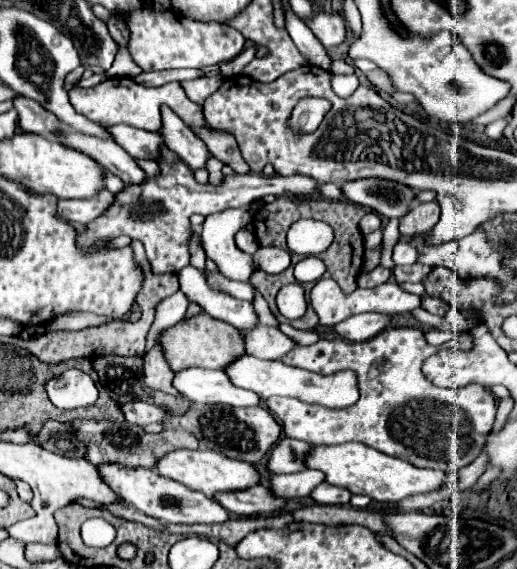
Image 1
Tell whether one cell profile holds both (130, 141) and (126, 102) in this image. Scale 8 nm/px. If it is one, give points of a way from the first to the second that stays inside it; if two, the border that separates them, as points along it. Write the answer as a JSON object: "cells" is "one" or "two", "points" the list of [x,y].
{"cells":"two","points":[[104,127],[113,127],[113,125],[127,124],[129,127],[139,128],[141,129],[141,131],[158,133]]}

